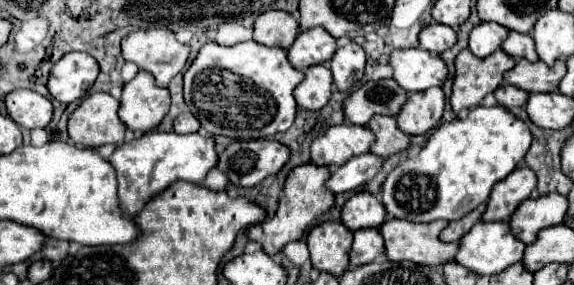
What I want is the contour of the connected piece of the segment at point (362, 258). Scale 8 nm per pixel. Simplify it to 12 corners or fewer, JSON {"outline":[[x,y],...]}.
{"outline":[[376,229],[354,231],[350,267],[372,263],[384,253]]}

